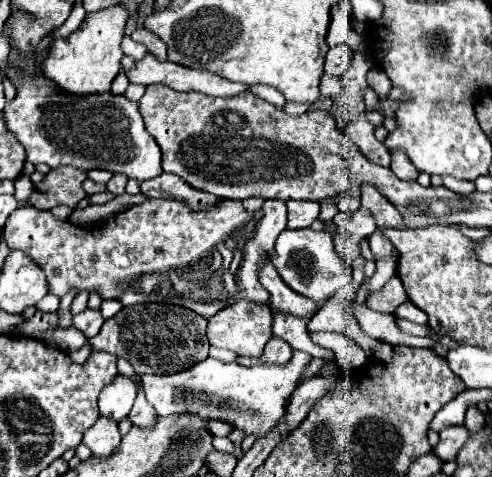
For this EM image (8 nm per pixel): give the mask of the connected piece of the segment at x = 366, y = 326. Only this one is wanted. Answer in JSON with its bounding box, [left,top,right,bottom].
[359,307,437,349]

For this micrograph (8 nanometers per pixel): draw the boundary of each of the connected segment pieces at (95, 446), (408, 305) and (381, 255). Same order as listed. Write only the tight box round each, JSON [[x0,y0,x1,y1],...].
[[83,417,121,457],[395,301,427,325],[369,231,393,261]]

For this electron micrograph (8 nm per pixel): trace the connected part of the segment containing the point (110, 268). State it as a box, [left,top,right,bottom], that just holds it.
[3,199,287,317]

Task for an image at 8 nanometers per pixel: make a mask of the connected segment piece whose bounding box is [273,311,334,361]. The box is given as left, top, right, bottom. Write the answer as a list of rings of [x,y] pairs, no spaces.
[[[273,311],[273,335],[289,343],[293,349],[309,353],[312,357],[323,359],[324,361],[334,360],[334,353],[315,345],[307,331],[307,321],[299,317],[285,317],[281,313]]]

